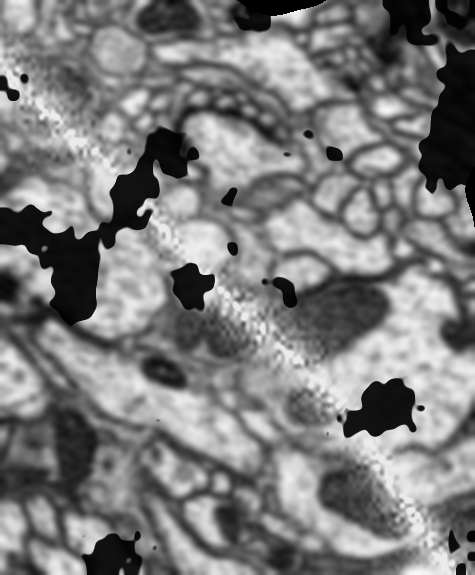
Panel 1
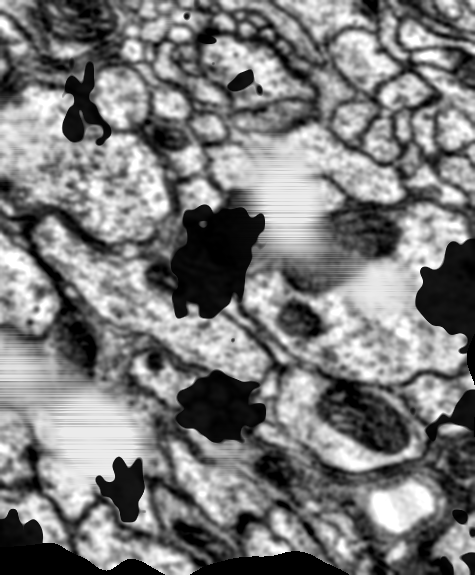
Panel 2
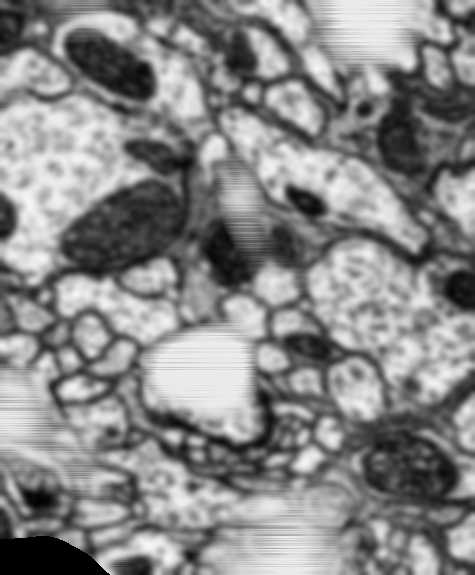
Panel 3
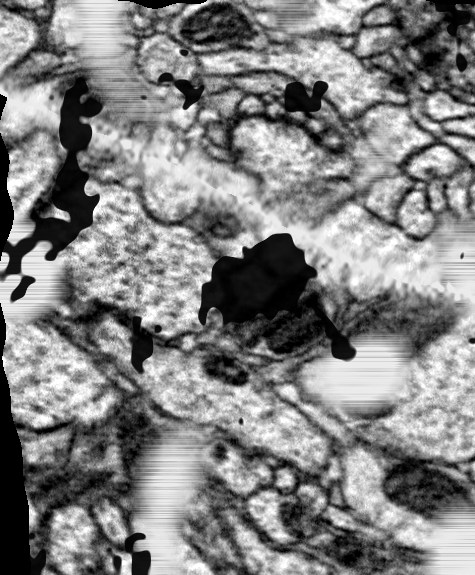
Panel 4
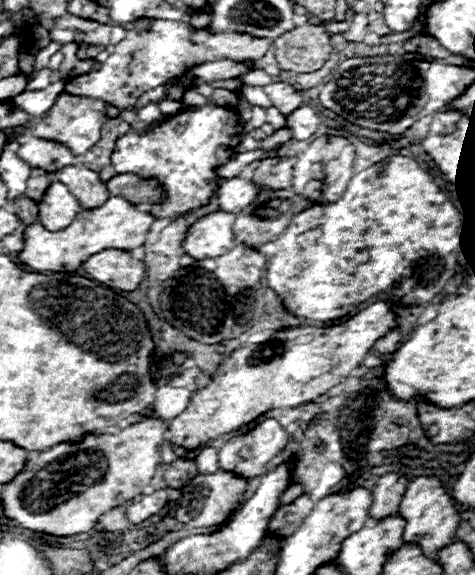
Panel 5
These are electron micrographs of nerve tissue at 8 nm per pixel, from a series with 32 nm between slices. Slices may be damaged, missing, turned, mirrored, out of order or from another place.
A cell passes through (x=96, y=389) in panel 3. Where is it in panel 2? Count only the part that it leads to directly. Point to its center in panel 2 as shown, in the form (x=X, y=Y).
(x=407, y=90)

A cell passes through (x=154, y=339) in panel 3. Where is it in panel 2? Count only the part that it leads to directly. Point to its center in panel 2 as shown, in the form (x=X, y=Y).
(x=306, y=151)

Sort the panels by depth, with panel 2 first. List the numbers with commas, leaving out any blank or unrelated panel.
2, 4, 1, 5, 3

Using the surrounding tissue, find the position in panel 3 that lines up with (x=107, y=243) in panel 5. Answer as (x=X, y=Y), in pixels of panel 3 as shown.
(x=141, y=302)

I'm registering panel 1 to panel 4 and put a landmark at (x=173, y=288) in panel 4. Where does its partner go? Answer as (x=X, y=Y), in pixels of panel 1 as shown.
(x=115, y=290)

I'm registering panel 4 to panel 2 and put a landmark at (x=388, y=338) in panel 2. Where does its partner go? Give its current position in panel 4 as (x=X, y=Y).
(x=451, y=415)

